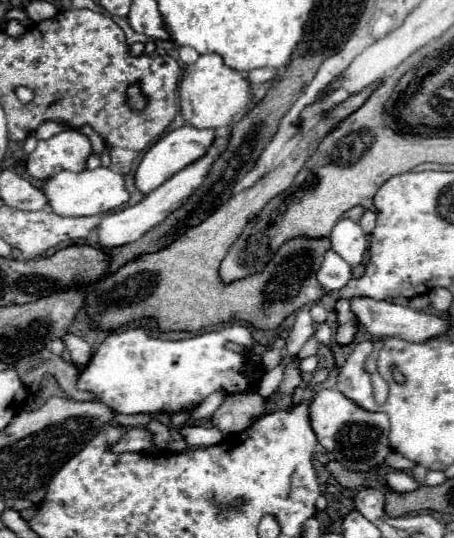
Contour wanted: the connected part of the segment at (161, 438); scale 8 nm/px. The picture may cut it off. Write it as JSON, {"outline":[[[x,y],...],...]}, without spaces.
{"outline":[[[153,419],[153,421],[147,425],[147,429],[155,433],[155,445],[157,445],[159,449],[165,449],[167,443],[169,443],[169,439],[171,439],[171,429],[169,429],[165,423],[157,421],[157,419]]]}

